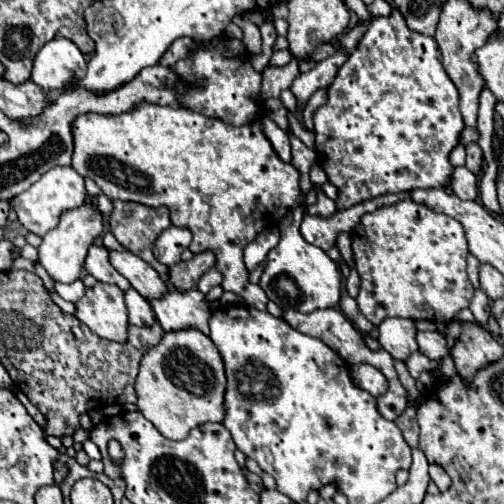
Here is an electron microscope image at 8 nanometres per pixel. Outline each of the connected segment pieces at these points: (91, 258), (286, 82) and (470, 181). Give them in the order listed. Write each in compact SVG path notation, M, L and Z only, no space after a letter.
M92 244L90 250L88 250L88 256L86 256L86 262L84 262L84 268L90 276L94 276L98 282L104 282L104 284L116 284L118 288L122 290L128 290L132 288L130 282L120 274L116 272L116 268L112 268L112 264L108 262L108 252L106 248L98 246L98 244Z
M292 58L284 68L272 68L268 66L264 70L262 78L262 102L268 98L278 98L278 94L292 86L294 78L298 76L298 60Z
M456 168L452 174L452 192L462 198L462 200L476 200L478 196L478 186L476 186L476 176L468 168Z

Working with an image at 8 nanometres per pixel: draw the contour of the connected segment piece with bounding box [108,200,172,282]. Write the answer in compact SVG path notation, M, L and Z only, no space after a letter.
M114 200L114 210L108 218L108 224L110 224L110 232L116 236L116 240L132 254L136 254L138 258L142 258L146 264L150 264L164 282L168 282L168 266L160 264L154 254L152 254L152 248L154 248L154 242L158 238L158 234L166 228L172 226L170 222L170 212L166 206L160 206L160 208L152 208L152 206L146 206L146 204L138 204L138 202L124 202L124 200Z

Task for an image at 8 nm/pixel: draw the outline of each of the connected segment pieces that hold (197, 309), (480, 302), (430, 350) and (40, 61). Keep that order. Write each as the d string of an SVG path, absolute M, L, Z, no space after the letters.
M168 290L162 298L150 300L150 306L166 332L184 330L184 328L198 328L200 332L208 334L208 318L220 306L218 302L206 302L204 294L194 290L178 292Z
M476 290L476 292L474 292L474 298L472 298L472 302L470 302L468 308L470 308L470 312L474 314L476 324L480 324L482 328L486 328L486 326L488 326L488 318L490 318L490 314L488 314L488 296L486 296L486 292Z
M418 332L418 346L420 352L424 352L432 360L442 360L448 354L446 338L438 336L438 332Z
M54 38L46 42L34 58L32 82L44 90L62 90L70 84L70 76L86 72L84 54L68 38Z

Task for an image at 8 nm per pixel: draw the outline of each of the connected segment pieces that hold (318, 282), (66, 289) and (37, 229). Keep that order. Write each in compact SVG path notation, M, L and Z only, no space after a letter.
M302 208L290 210L280 220L280 242L268 252L266 268L260 276L258 286L266 292L268 300L276 302L284 310L298 310L298 312L314 312L318 308L332 308L340 300L340 270L330 256L318 248L308 244L300 232L300 216Z
M76 280L74 284L56 284L56 292L58 292L64 300L78 302L78 300L84 296L86 286L82 284L82 280Z
M54 166L50 172L46 172L38 182L34 182L28 190L20 192L18 196L14 196L12 200L12 208L18 214L18 220L34 234L44 236L48 230L52 230L60 216L66 210L78 208L84 204L86 200L86 188L84 188L84 178L78 176L78 172L74 172L74 168L70 166Z

